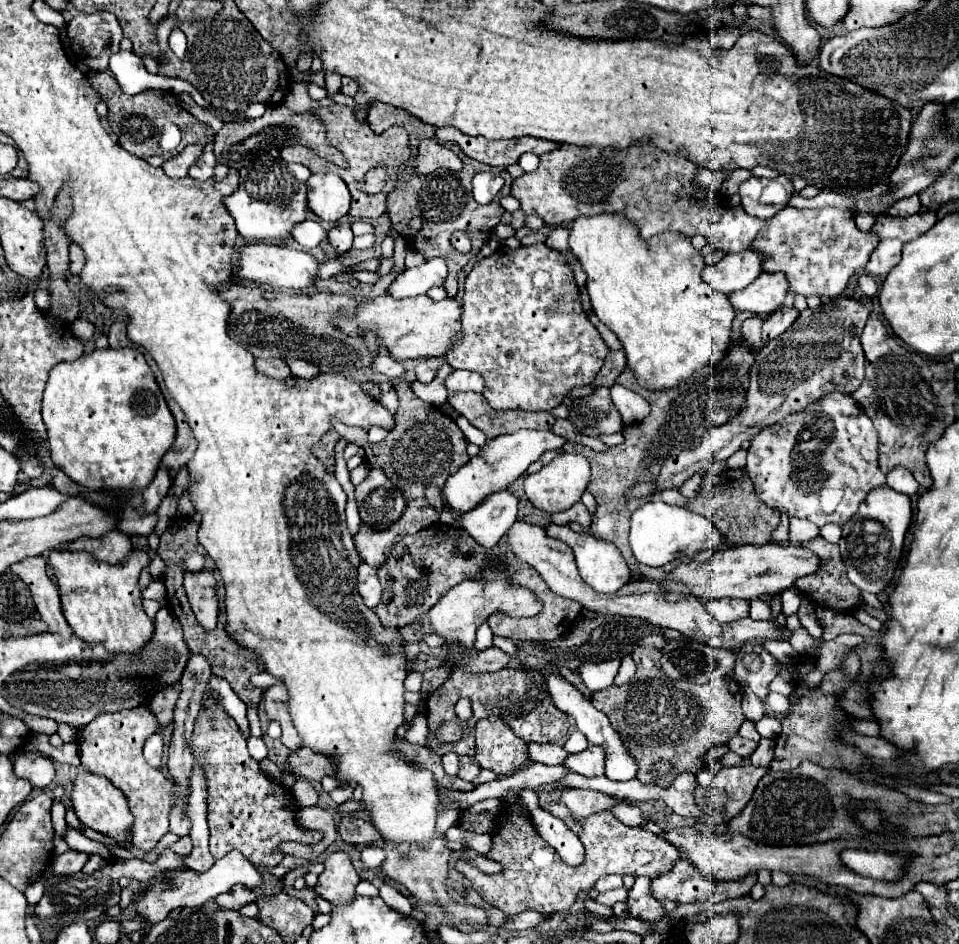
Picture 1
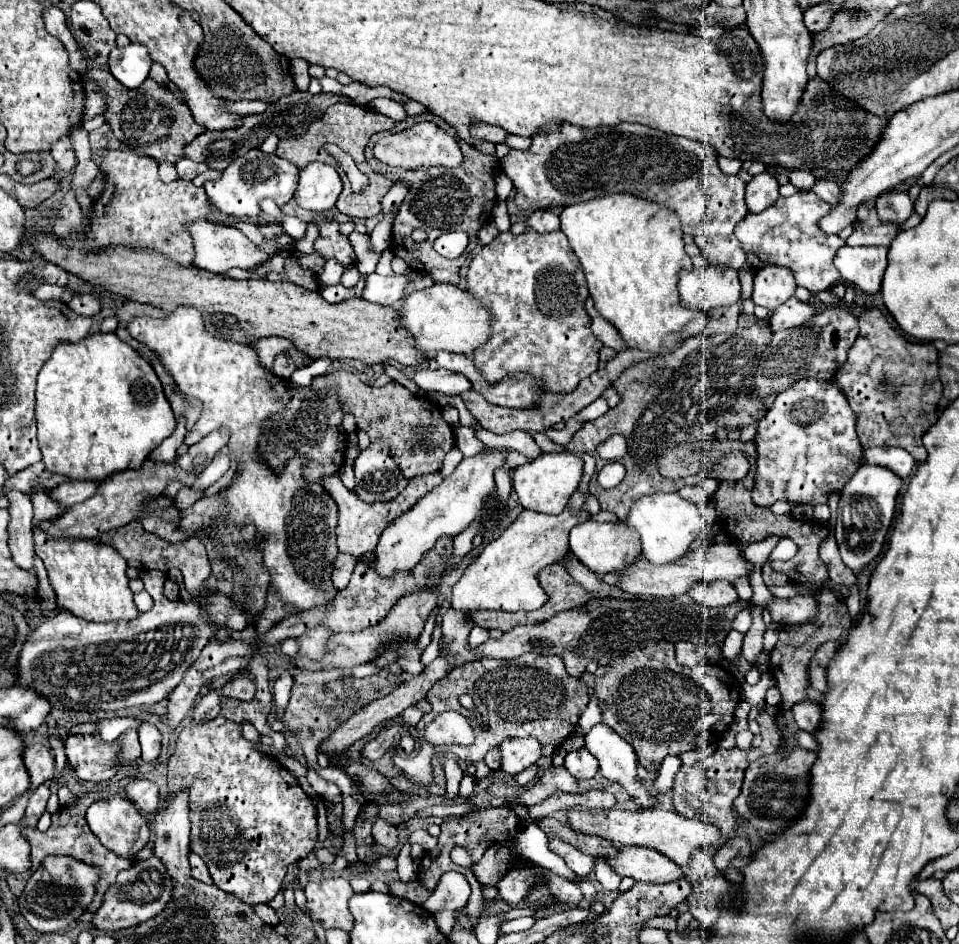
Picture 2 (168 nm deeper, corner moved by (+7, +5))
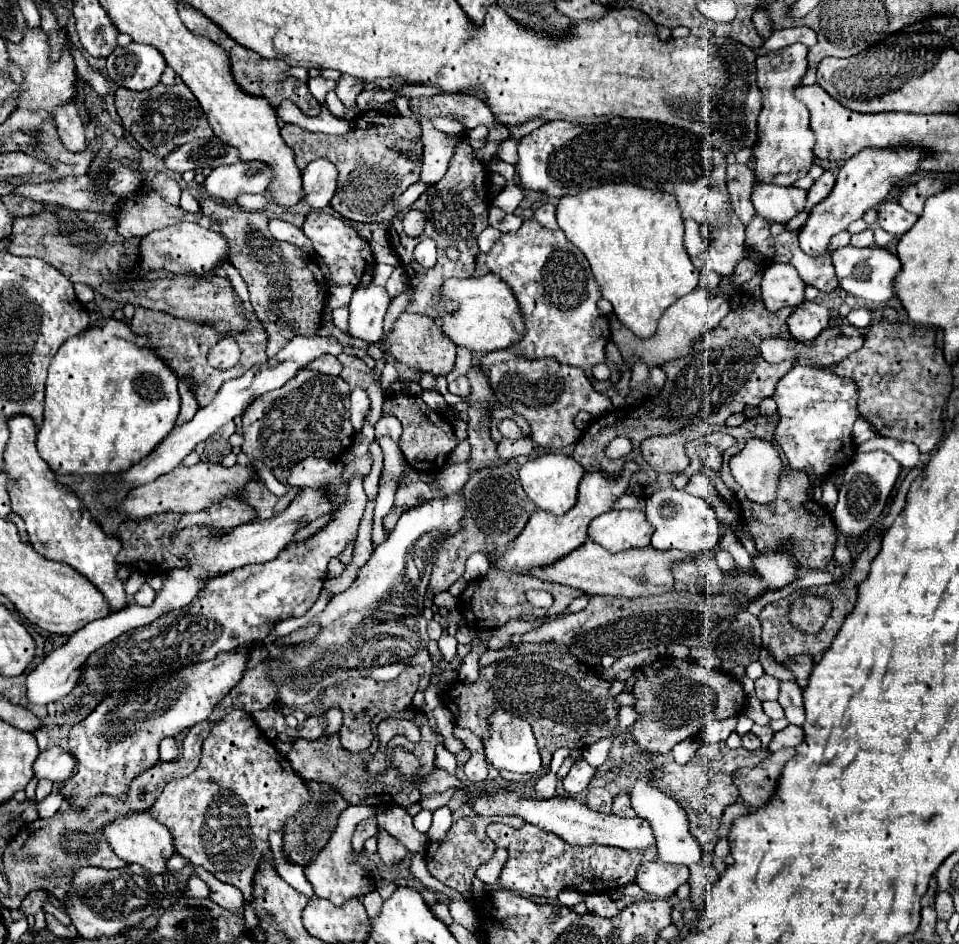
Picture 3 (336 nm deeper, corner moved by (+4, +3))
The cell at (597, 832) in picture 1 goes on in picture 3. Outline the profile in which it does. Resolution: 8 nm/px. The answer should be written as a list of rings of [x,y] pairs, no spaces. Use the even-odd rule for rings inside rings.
[[[650,861],[640,865],[636,883],[650,895],[668,899],[676,893],[680,885],[688,881],[688,877],[690,877],[690,871],[684,865],[668,865],[662,861]]]

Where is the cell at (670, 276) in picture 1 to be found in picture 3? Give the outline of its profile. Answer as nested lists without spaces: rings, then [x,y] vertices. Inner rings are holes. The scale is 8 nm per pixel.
[[[606,183],[580,191],[580,195],[560,197],[556,217],[564,235],[590,261],[592,273],[600,283],[602,297],[612,303],[616,317],[642,339],[652,337],[656,333],[660,315],[682,295],[686,295],[688,289],[696,289],[698,285],[700,271],[692,265],[684,249],[684,225],[676,197],[668,195],[666,191],[648,191],[630,183]]]

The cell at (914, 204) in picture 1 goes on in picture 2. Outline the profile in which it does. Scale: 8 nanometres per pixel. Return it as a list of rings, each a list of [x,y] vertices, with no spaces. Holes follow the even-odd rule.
[[[905,191],[883,193],[881,197],[877,197],[875,207],[877,207],[879,217],[883,221],[891,221],[891,223],[903,223],[905,219],[909,219],[909,215],[913,211],[913,203]]]

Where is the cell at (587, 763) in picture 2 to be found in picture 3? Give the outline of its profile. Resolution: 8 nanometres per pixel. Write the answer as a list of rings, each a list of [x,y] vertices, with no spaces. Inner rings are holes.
[[[584,759],[582,761],[576,761],[572,765],[572,769],[568,771],[568,775],[562,779],[562,789],[570,795],[576,795],[576,793],[582,793],[588,789],[592,777],[594,777],[596,769],[592,765],[588,765]]]

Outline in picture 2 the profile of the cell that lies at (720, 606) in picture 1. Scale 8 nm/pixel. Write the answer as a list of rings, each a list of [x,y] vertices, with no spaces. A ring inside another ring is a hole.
[[[729,581],[697,583],[689,589],[689,597],[705,607],[727,607],[739,601],[739,595]]]

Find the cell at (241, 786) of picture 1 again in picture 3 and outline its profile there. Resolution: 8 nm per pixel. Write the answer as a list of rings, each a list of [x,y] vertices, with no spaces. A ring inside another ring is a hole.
[[[234,709],[212,727],[202,745],[198,769],[184,779],[170,781],[150,815],[172,831],[176,851],[182,857],[238,887],[250,901],[252,879],[260,861],[272,861],[268,833],[282,831],[284,823],[296,817],[308,799],[304,779],[276,751],[266,733],[252,723],[252,715]]]

